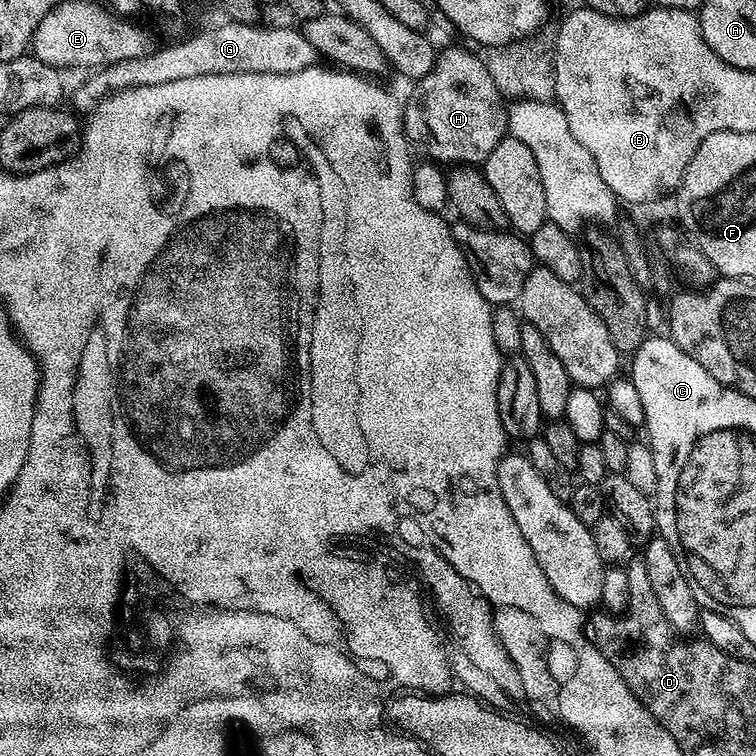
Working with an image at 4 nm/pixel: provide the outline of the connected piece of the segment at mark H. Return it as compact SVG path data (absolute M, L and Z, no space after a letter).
M468 48L441 51L430 72L415 81L412 97L402 104L409 141L428 155L425 157L444 166L483 165L490 150L509 135L509 105L483 59Z

